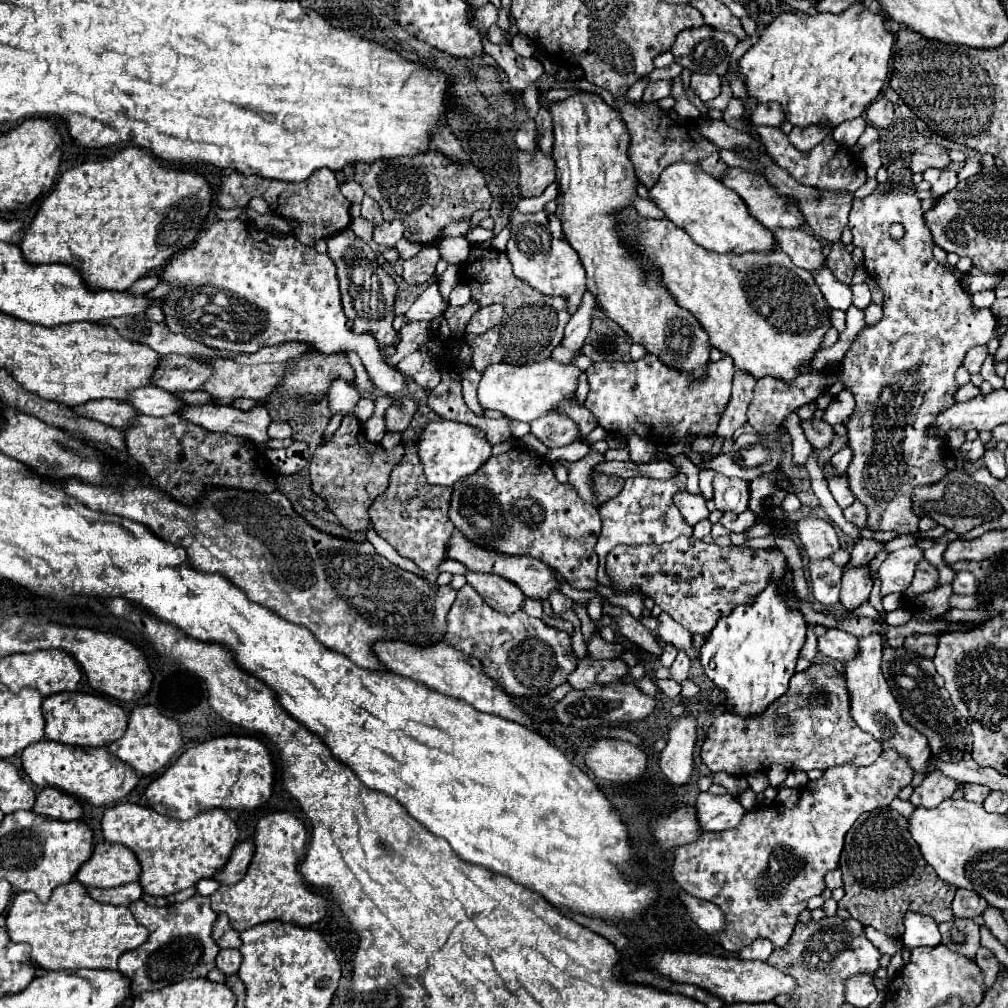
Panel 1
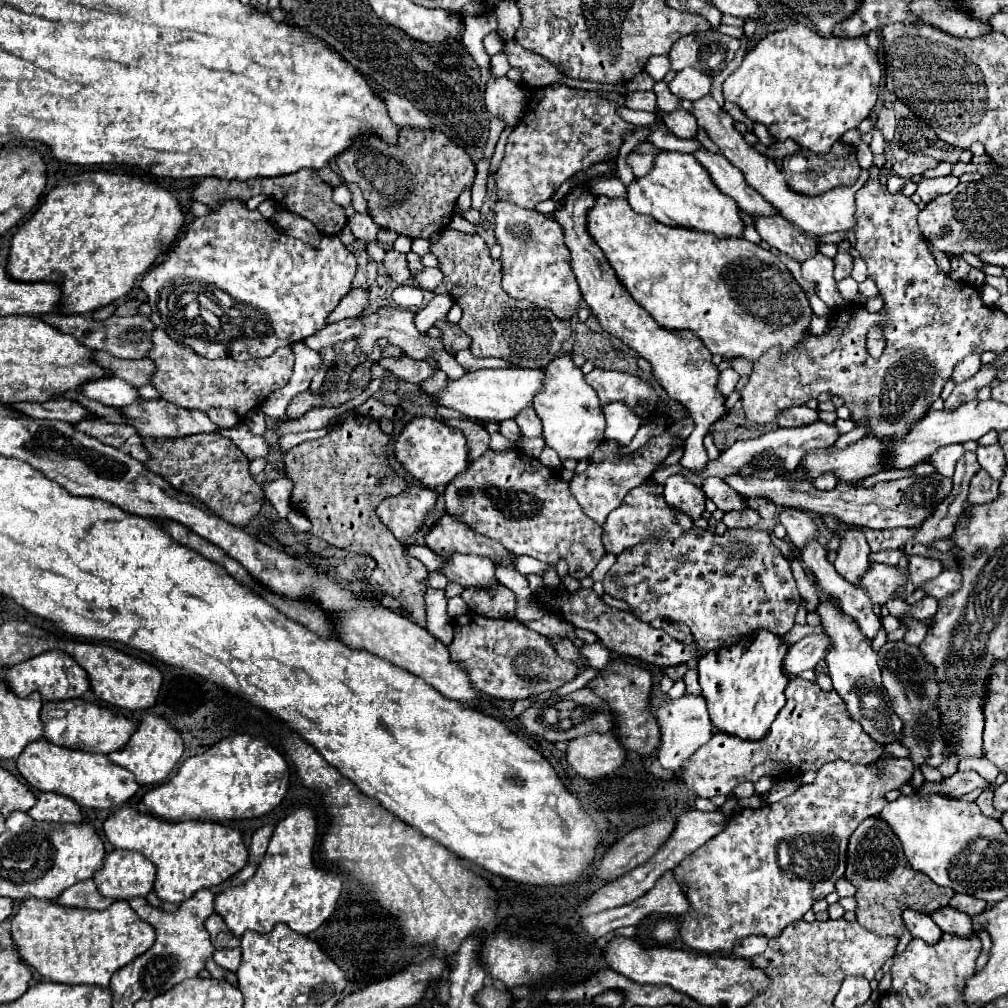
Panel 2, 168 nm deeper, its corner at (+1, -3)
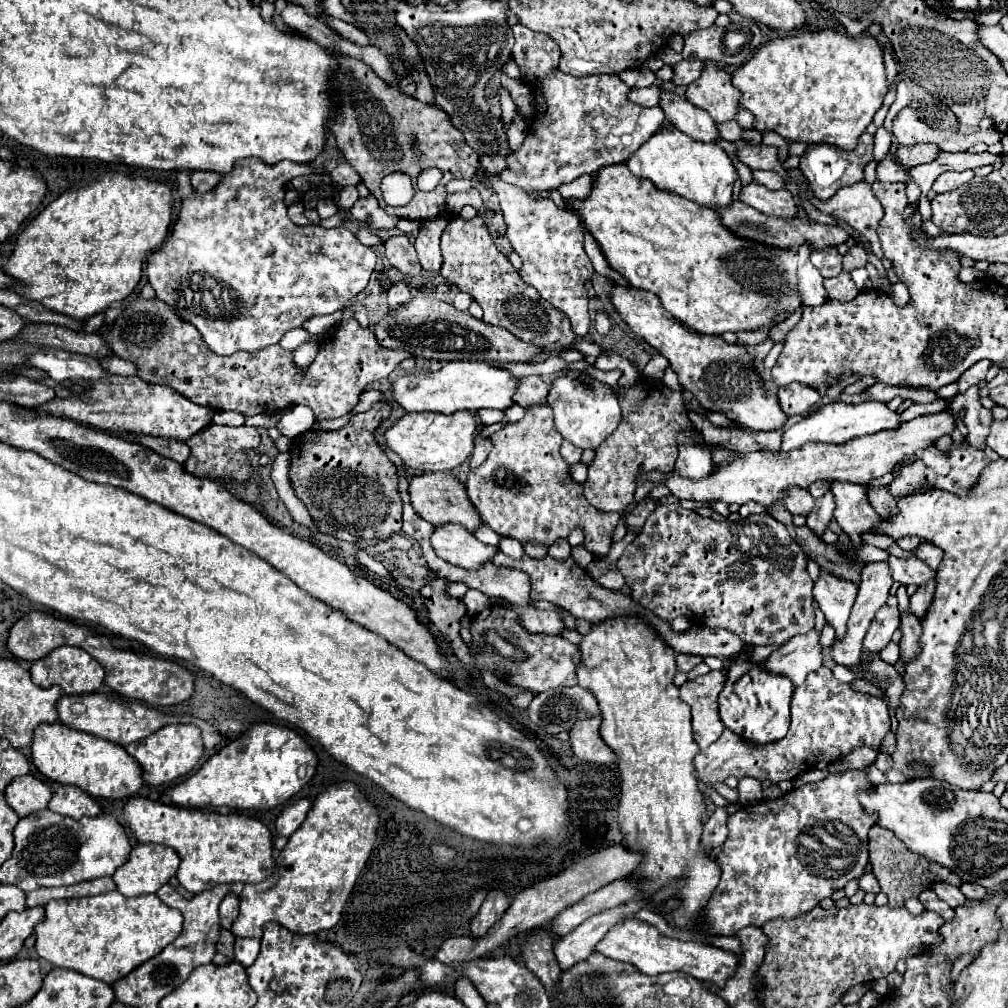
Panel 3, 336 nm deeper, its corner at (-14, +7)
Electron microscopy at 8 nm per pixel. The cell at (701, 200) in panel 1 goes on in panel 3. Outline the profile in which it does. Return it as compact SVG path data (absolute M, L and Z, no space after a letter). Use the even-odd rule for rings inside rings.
M661 128L643 142L641 148L629 156L629 170L639 178L649 178L659 190L675 192L687 200L703 204L707 208L727 206L733 196L733 182L737 178L729 156L717 144L695 140L677 128Z

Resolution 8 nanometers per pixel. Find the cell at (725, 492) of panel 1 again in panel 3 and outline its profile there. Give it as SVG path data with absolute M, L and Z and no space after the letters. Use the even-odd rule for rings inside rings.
M615 286L611 300L629 328L669 360L683 390L689 390L705 410L721 412L729 420L745 424L751 430L769 432L785 426L789 418L781 410L777 394L771 394L765 388L757 374L755 360L743 344L727 344L721 336L697 334L663 310L657 296L645 290Z

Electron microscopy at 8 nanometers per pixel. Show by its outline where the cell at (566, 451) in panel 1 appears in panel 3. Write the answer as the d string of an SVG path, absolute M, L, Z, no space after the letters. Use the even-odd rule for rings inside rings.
M565 440L565 442L561 444L561 456L563 456L563 460L565 460L569 466L573 466L573 464L579 462L579 458L581 458L581 450L575 448L571 442Z

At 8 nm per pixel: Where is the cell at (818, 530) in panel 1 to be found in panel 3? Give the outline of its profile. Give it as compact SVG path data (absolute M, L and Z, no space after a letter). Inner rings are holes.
M787 488L785 496L783 496L783 504L785 508L791 512L791 514L801 514L801 516L809 516L811 512L811 504L813 504L813 498L807 490L803 488Z

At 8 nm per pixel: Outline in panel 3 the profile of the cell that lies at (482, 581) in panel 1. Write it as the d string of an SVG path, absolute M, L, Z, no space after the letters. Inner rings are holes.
M439 524L431 534L431 546L439 558L461 568L479 568L483 562L491 560L497 546L487 546L479 542L461 524Z

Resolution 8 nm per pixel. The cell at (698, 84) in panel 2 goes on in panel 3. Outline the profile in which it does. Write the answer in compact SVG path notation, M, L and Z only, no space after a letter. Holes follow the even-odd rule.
M681 60L679 64L673 64L671 68L673 68L671 84L675 84L675 86L687 86L701 76L701 62Z

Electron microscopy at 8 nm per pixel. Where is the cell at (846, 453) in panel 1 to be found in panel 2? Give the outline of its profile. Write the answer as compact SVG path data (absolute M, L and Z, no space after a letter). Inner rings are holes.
M824 472L822 476L818 476L818 478L814 480L814 486L816 486L818 490L832 490L836 484L838 484L838 478L836 478L836 474L832 474L832 472Z

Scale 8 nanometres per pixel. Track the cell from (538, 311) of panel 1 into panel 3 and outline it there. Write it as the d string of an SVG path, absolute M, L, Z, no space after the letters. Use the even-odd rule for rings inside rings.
M451 218L441 236L441 276L455 284L461 292L473 296L473 300L483 308L483 322L507 328L523 342L531 342L537 346L547 346L551 342L573 344L588 341L595 343L590 334L580 338L571 330L571 324L563 312L551 308L535 288L525 284L519 278L519 272L511 266L511 262L495 248L487 226L481 218Z

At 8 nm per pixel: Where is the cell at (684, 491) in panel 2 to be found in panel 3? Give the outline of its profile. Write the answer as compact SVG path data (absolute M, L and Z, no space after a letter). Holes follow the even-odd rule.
M697 430L693 434L679 432L677 444L679 444L679 458L675 468L679 468L683 476L691 476L691 480L699 480L707 476L707 472L711 472L711 466L713 466L711 452L703 448L701 434Z

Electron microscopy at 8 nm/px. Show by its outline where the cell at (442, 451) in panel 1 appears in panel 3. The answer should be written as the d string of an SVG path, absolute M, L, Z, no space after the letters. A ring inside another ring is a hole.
M417 412L401 416L391 428L387 428L385 442L403 460L403 464L415 472L455 470L473 452L475 430L477 424L471 412L455 412L449 416L435 412Z

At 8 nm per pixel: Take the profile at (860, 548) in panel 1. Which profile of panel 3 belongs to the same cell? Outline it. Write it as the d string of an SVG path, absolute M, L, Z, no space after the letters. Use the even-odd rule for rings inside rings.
M975 386L975 388L969 388L965 394L957 394L951 400L949 408L963 418L963 422L965 422L965 426L969 430L967 440L971 444L975 444L977 448L983 448L993 416L979 402L979 388Z

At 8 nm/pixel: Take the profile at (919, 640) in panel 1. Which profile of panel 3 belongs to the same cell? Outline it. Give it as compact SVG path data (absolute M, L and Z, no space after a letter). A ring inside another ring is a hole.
M929 580L927 584L919 586L917 592L911 596L911 610L917 612L917 616L925 616L927 608L933 602L933 592L935 592L935 580Z

